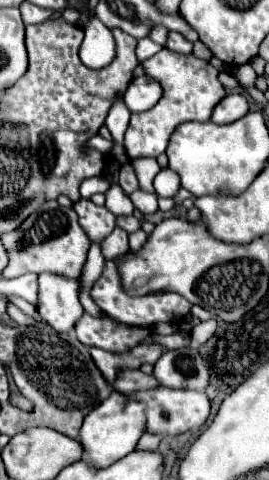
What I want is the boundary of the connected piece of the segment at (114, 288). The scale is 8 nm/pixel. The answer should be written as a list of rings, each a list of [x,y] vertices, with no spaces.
[[[111,260],[105,262],[105,270],[101,274],[101,278],[95,282],[93,290],[91,290],[91,298],[95,300],[95,304],[109,316],[113,318],[115,322],[121,322],[121,324],[127,324],[127,326],[153,326],[153,324],[159,324],[159,322],[173,322],[173,324],[179,324],[183,320],[183,316],[189,312],[191,304],[175,294],[175,292],[157,292],[157,294],[147,294],[147,296],[139,296],[139,298],[131,298],[127,296],[123,290],[121,290],[121,280],[119,280],[119,274],[117,274],[117,268]]]

